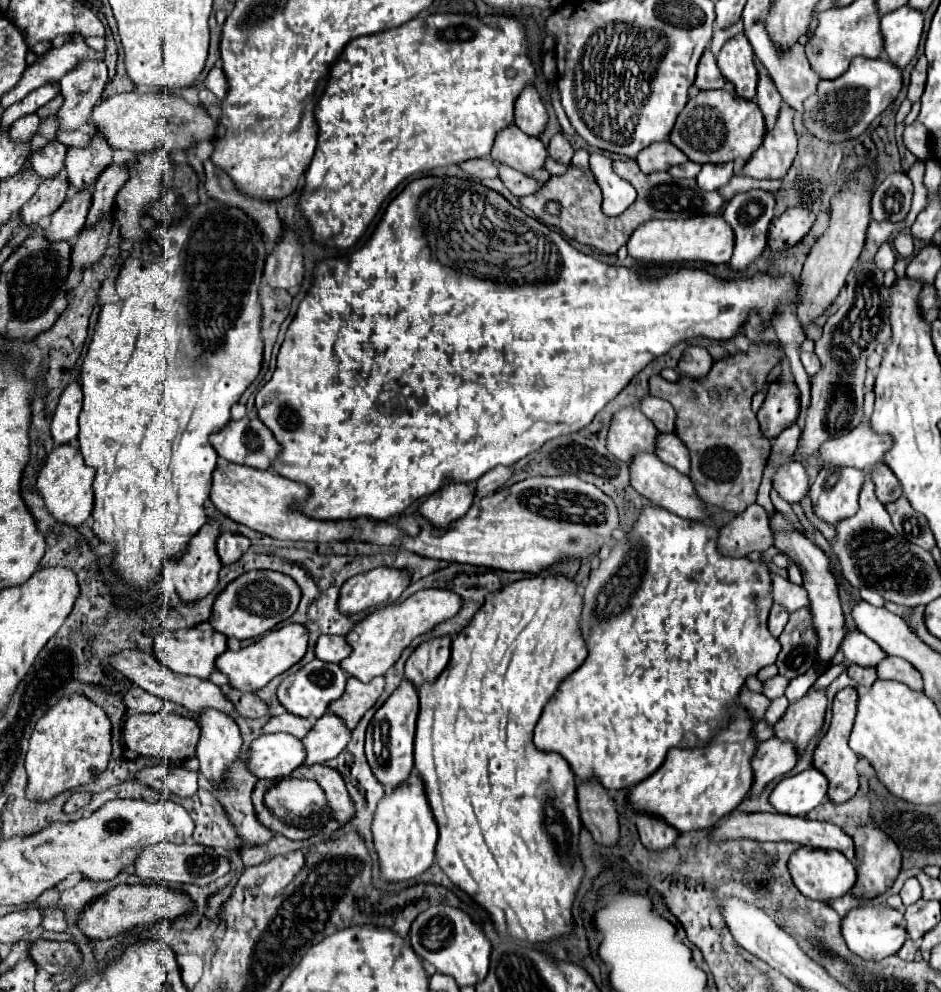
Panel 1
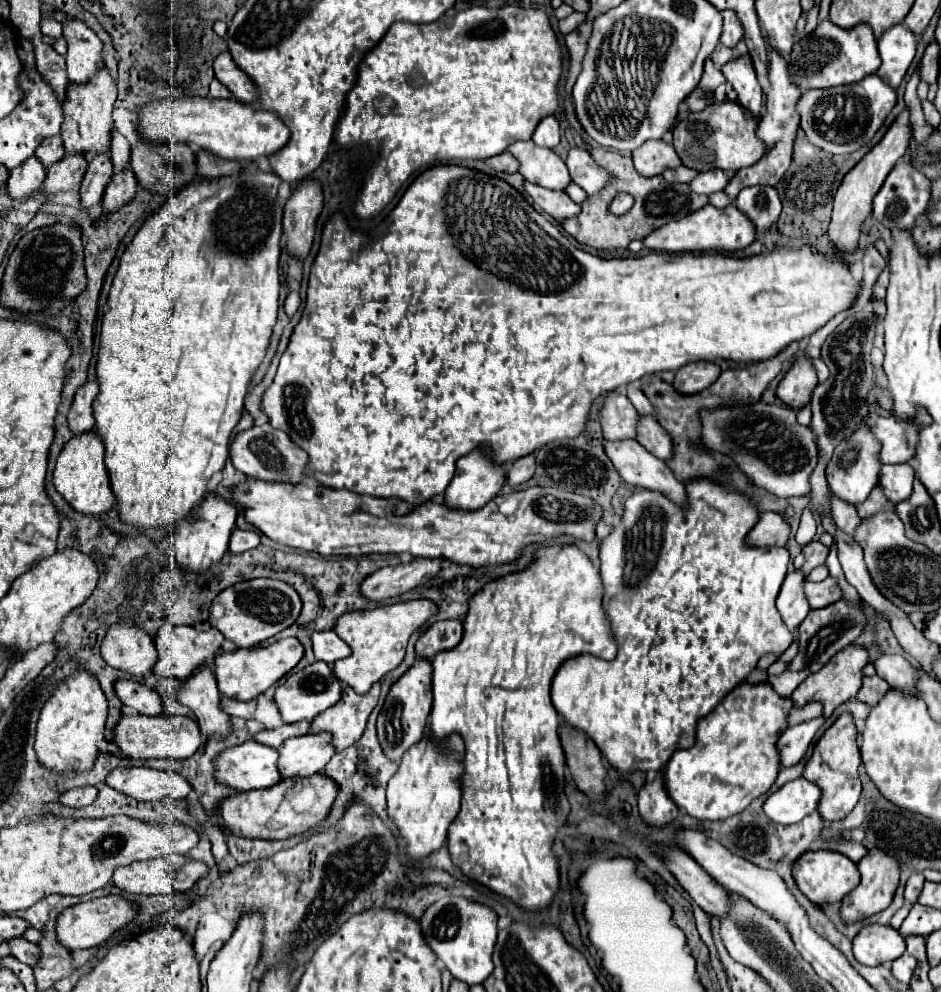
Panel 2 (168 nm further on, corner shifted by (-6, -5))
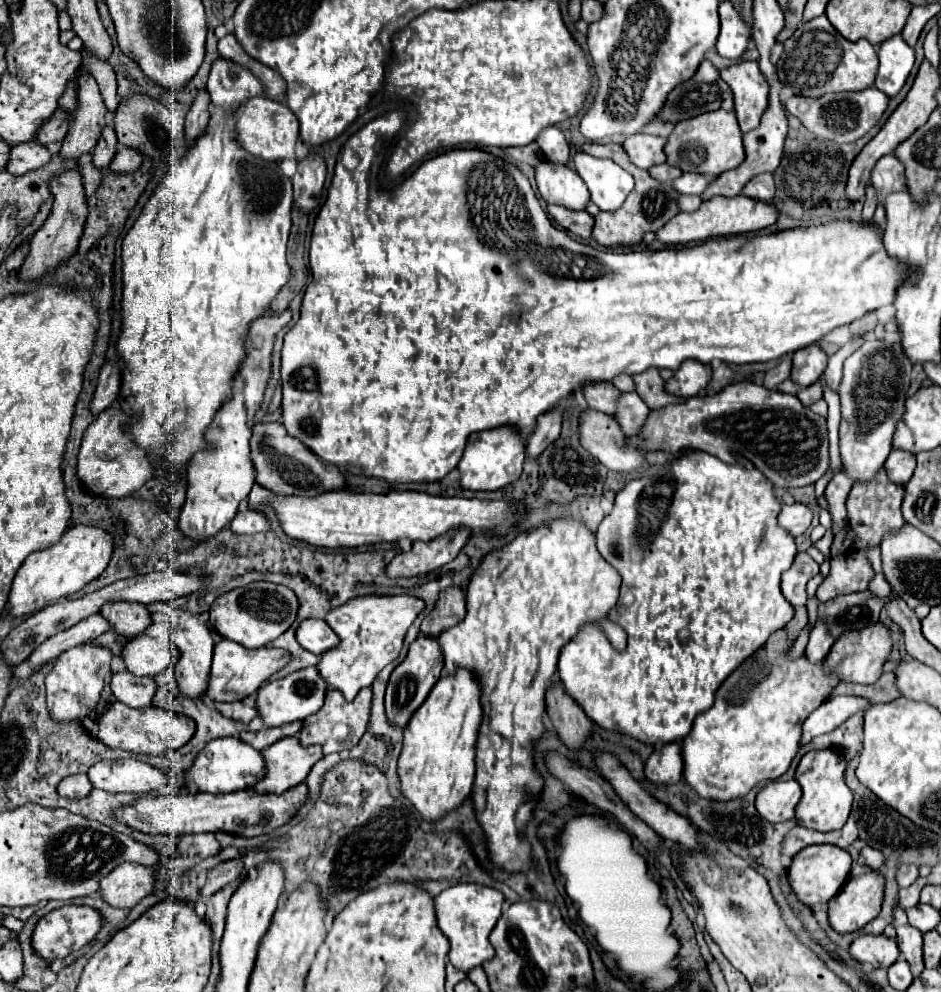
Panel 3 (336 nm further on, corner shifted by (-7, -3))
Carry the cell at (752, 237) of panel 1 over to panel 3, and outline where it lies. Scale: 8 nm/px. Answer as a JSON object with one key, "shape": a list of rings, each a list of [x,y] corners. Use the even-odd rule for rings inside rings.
{"shape":[[[758,175],[756,179],[752,179],[744,189],[742,195],[756,199],[756,201],[764,201],[764,203],[772,203],[774,199],[774,179],[772,175]]]}

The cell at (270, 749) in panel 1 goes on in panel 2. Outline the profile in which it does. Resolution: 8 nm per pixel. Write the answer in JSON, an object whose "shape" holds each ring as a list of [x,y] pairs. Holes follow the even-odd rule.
{"shape":[[[245,741],[215,757],[215,777],[219,777],[221,785],[235,791],[263,789],[281,781],[277,759],[277,749]]]}

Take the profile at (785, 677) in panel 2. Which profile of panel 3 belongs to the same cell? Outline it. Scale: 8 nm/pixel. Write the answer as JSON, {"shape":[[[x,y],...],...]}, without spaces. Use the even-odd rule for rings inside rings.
{"shape":[[[817,620],[812,633],[810,633],[808,647],[806,647],[806,659],[810,663],[820,663],[828,655],[832,643],[834,643],[834,639],[826,631],[826,625],[822,621]]]}

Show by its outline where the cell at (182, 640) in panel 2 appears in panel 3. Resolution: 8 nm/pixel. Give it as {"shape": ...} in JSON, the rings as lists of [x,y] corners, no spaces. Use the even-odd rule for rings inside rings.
{"shape":[[[164,619],[152,623],[148,631],[132,639],[132,643],[126,643],[122,651],[126,669],[134,675],[148,675],[148,677],[160,675],[164,669],[168,669],[174,661],[176,651],[172,633],[174,625],[168,619]]]}

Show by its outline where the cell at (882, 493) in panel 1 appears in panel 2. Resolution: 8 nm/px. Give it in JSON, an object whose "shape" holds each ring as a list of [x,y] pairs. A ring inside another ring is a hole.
{"shape":[[[909,463],[899,465],[883,465],[879,475],[879,485],[883,487],[889,501],[899,503],[911,495],[915,471]]]}

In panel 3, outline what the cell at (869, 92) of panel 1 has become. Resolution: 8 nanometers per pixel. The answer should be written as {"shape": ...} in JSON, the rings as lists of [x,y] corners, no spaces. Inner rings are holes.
{"shape":[[[868,87],[864,91],[850,93],[832,93],[820,97],[800,97],[794,95],[784,103],[786,111],[802,121],[802,125],[820,139],[828,139],[834,143],[854,143],[864,137],[882,117],[888,107],[888,95],[884,95],[876,87]]]}

